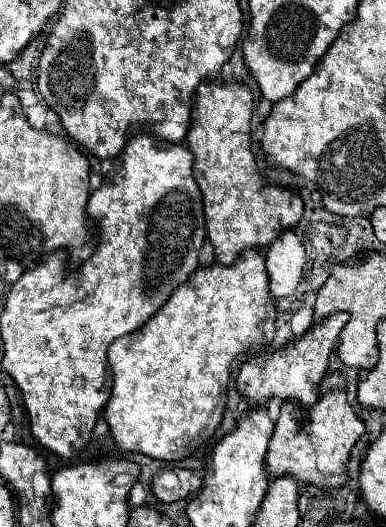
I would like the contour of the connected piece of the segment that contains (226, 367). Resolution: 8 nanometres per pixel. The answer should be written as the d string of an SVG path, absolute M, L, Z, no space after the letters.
M248 249L244 253L240 253L240 257L230 265L218 265L212 263L210 267L198 267L196 273L192 273L192 277L180 285L176 289L176 293L172 293L172 297L168 299L168 303L136 333L130 333L128 337L120 337L116 339L110 349L108 349L108 361L114 373L114 385L112 385L112 395L104 407L104 419L110 427L112 439L116 443L116 449L122 453L142 453L142 455L150 455L152 459L162 459L162 461L180 461L186 457L192 457L196 453L196 449L208 441L216 427L222 421L222 413L226 409L226 389L228 389L228 381L230 381L230 373L232 373L232 363L238 355L248 353L252 347L268 347L272 345L274 339L274 321L276 321L276 307L272 305L272 299L268 297L268 273L264 269L264 257L262 251L258 249Z

